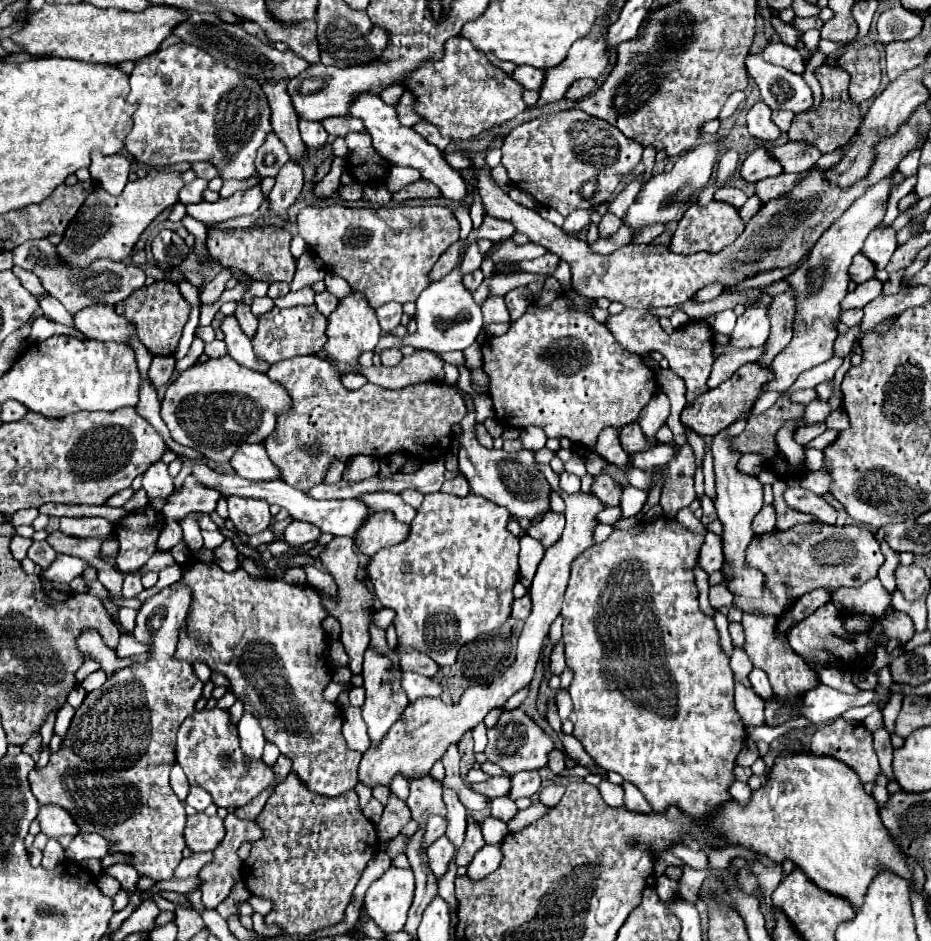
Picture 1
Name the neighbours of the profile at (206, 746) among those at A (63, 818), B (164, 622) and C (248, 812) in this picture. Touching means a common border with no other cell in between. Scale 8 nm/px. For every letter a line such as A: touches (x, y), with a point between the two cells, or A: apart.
A: apart
B: touches (176, 733)
C: touches (256, 796)

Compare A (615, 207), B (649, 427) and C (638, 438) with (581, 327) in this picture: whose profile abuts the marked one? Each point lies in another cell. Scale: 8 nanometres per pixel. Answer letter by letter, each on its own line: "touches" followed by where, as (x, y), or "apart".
A: apart
B: touches (646, 405)
C: touches (628, 424)

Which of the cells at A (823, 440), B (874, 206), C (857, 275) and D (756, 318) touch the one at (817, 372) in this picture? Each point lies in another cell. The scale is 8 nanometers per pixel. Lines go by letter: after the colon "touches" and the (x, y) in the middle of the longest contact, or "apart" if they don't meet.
A: apart
B: touches (807, 370)
C: apart
D: apart

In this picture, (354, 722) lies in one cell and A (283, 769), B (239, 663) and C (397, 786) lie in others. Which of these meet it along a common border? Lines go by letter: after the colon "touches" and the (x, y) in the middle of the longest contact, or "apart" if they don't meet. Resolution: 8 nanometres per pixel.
A: apart
B: touches (344, 737)
C: apart

